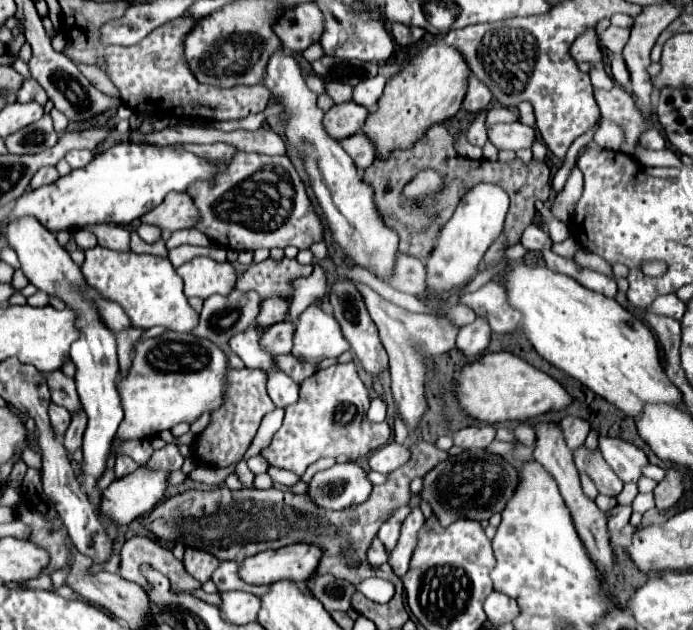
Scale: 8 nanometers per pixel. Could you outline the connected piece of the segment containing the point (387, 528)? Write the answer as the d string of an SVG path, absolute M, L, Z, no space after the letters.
M401 507L401 509L397 509L397 511L391 515L391 519L387 519L387 521L383 523L383 527L379 529L379 535L377 535L377 537L383 541L387 553L391 553L391 551L395 549L395 543L399 541L401 525L403 525L403 521L405 521L405 517L407 517L409 513L411 513L411 507Z

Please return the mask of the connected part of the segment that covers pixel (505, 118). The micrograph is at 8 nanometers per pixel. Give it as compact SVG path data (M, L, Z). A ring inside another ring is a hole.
M495 105L495 107L491 107L489 109L489 113L487 113L487 125L489 123L511 123L511 121L519 121L519 117L517 115L513 115L507 107L501 107L501 105Z

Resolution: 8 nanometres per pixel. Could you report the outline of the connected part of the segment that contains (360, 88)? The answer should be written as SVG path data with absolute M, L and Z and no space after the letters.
M377 75L373 79L365 79L361 81L359 85L355 85L355 93L353 93L353 101L371 109L377 105L379 97L383 95L383 89L385 89L385 83L387 79L383 75Z

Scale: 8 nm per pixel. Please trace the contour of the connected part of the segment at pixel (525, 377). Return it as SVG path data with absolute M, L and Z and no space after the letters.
M507 351L485 353L479 361L463 367L457 383L457 395L471 417L487 423L527 421L549 411L561 411L573 403L569 391L559 381Z

